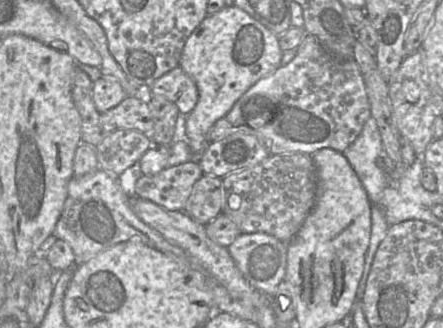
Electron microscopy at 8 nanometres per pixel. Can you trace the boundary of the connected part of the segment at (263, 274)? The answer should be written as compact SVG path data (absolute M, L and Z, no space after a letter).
M262 232L240 234L227 249L247 282L254 288L273 296L285 278L288 245Z

